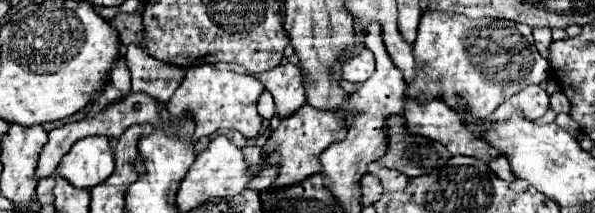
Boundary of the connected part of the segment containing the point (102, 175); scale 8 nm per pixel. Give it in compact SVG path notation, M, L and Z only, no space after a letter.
M105 135L83 137L77 141L69 153L61 159L57 167L59 175L63 175L71 185L91 189L103 183L115 169L115 155Z

